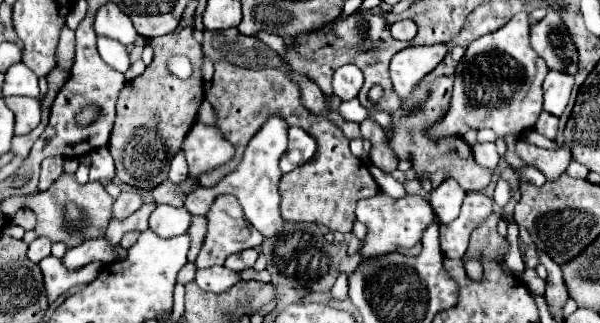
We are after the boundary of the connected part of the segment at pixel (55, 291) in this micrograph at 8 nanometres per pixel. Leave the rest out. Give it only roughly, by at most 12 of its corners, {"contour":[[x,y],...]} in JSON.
{"contour":[[61,259],[41,261],[47,301],[97,279],[101,263],[67,271]]}

